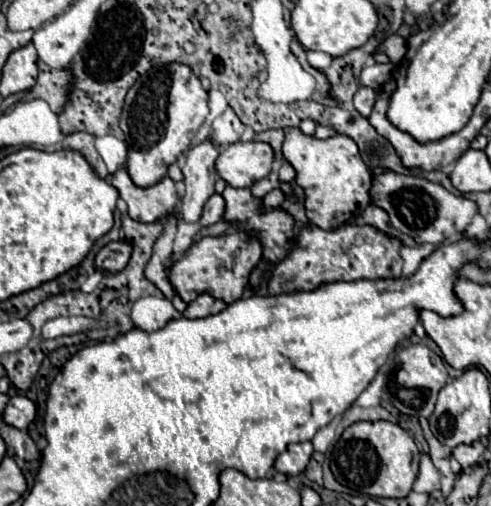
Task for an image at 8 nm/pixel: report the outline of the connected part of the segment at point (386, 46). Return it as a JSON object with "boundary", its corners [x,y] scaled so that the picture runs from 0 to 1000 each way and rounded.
{"boundary":[[[798,67],[770,91],[770,103],[782,103],[798,119],[798,126],[811,130],[827,107],[827,79],[811,67]]]}

